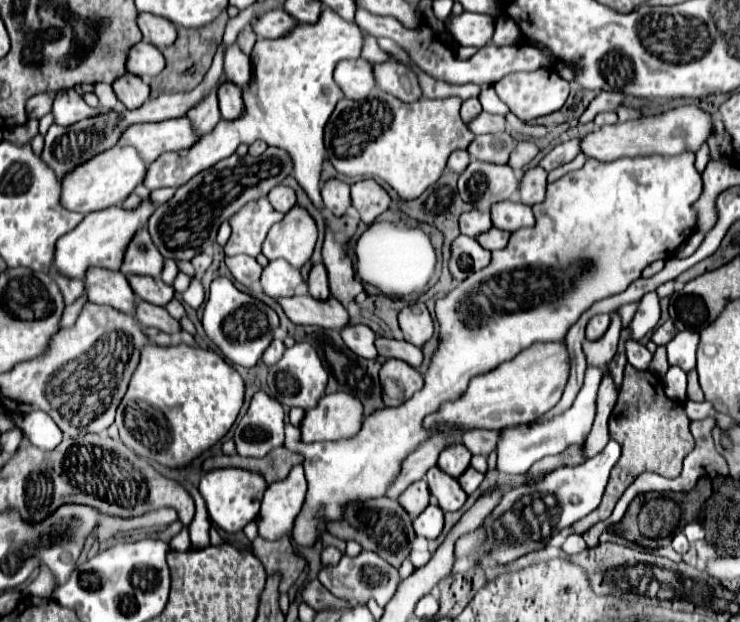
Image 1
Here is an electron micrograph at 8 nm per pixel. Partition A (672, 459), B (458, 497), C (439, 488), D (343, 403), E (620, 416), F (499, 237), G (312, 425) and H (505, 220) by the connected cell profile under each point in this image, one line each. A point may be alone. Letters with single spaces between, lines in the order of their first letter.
A E
B C
D G
F
H

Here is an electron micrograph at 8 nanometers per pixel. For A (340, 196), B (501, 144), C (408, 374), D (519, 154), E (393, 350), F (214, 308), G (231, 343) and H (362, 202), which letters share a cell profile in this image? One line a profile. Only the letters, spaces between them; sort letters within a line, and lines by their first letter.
A
B
C
D
E
F G
H

